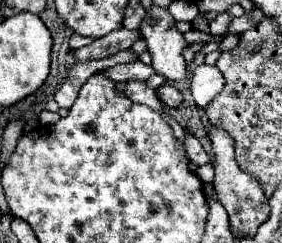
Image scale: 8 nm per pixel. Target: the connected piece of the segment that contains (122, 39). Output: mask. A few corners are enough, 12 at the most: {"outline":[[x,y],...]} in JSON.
{"outline":[[116,29],[108,37],[74,49],[76,61],[104,59],[140,39],[142,33]]}

